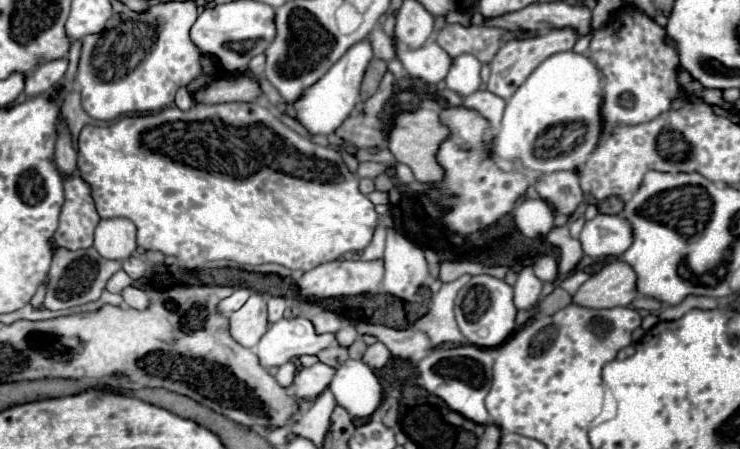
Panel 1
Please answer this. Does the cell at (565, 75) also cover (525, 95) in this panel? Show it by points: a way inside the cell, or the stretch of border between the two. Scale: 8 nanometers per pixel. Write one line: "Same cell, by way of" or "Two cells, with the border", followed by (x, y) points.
Same cell, by way of (545, 91)

